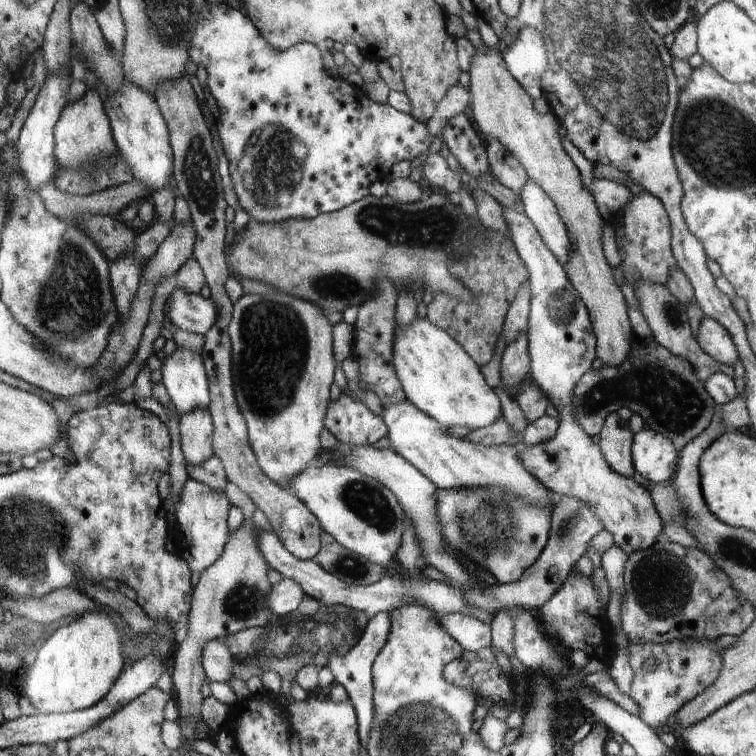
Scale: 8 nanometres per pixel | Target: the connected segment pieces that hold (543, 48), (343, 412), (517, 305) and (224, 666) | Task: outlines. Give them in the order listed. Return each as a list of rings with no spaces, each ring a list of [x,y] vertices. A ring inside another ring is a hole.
[[[526,27],[519,32],[515,44],[502,56],[523,89],[531,95],[532,100],[543,93],[541,79],[550,68],[548,63],[546,39],[536,27]]]
[[[342,391],[338,400],[328,402],[323,420],[340,443],[370,446],[387,435],[387,425],[380,415],[373,414],[366,404]]]
[[[527,278],[524,286],[517,291],[517,296],[507,314],[507,322],[503,330],[506,345],[520,337],[530,325],[531,290],[529,282],[530,278]]]
[[[212,639],[203,648],[203,669],[209,682],[228,682],[232,677],[234,666],[233,654],[225,639]]]

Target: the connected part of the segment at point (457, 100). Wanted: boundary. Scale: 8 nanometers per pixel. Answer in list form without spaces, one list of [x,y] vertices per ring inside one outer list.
[[[460,83],[451,86],[444,95],[444,98],[438,103],[438,108],[434,111],[432,118],[426,123],[428,131],[438,136],[441,128],[449,118],[464,113],[470,100],[468,90],[460,85]]]

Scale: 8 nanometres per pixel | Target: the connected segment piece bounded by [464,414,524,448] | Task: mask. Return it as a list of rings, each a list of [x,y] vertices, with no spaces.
[[[502,414],[491,425],[470,432],[464,439],[484,446],[508,445],[517,448],[523,442],[523,434],[524,430],[513,429]]]

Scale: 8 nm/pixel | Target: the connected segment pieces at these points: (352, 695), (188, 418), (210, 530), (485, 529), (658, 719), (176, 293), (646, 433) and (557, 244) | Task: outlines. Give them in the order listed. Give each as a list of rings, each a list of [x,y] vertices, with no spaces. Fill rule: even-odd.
[[[379,612],[367,622],[362,638],[345,654],[330,653],[327,656],[327,667],[332,671],[336,683],[341,684],[348,693],[349,701],[355,708],[358,734],[361,746],[368,748],[371,738],[372,721],[374,720],[373,676],[371,673],[374,661],[388,640],[391,631],[391,614]]]
[[[208,408],[184,413],[179,424],[181,448],[186,464],[200,464],[214,456],[215,427]]]
[[[188,477],[180,492],[180,500],[175,504],[174,535],[178,541],[178,553],[192,571],[202,572],[214,564],[229,539],[228,511],[232,504],[225,491],[215,491],[205,484]]]
[[[470,487],[469,489],[438,489],[437,494],[437,519],[441,524],[441,533],[444,537],[445,543],[449,546],[450,550],[456,551],[456,558],[460,558],[460,562],[464,562],[464,566],[482,566],[486,568],[490,574],[496,577],[496,580],[501,584],[516,582],[521,576],[524,576],[526,570],[535,564],[536,560],[542,556],[547,542],[550,540],[552,513],[548,507],[541,507],[533,505],[527,498],[523,496],[516,496],[514,493],[507,491],[504,487]]]
[[[716,639],[711,641],[675,640],[666,644],[632,643],[625,648],[628,662],[634,671],[630,696],[639,706],[638,716],[656,732],[667,729],[670,718],[676,711],[709,687],[721,674],[725,650],[718,647]],[[650,656],[658,659],[658,668],[644,672],[642,664]]]
[[[176,288],[169,297],[167,316],[178,329],[206,334],[219,318],[219,308],[211,298]]]
[[[644,428],[634,433],[635,471],[653,484],[670,482],[677,469],[679,452],[669,438]]]
[[[530,177],[522,189],[520,199],[523,203],[522,211],[532,221],[544,244],[563,264],[568,253],[571,253],[571,240],[564,228],[565,224],[558,218],[554,202],[540,188],[539,182]]]

